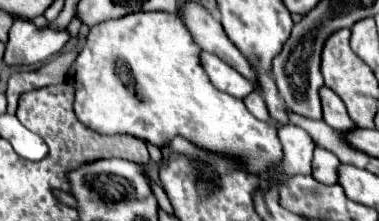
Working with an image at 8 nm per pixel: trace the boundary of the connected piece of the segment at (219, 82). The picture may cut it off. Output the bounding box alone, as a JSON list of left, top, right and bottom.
[200,52,254,100]

